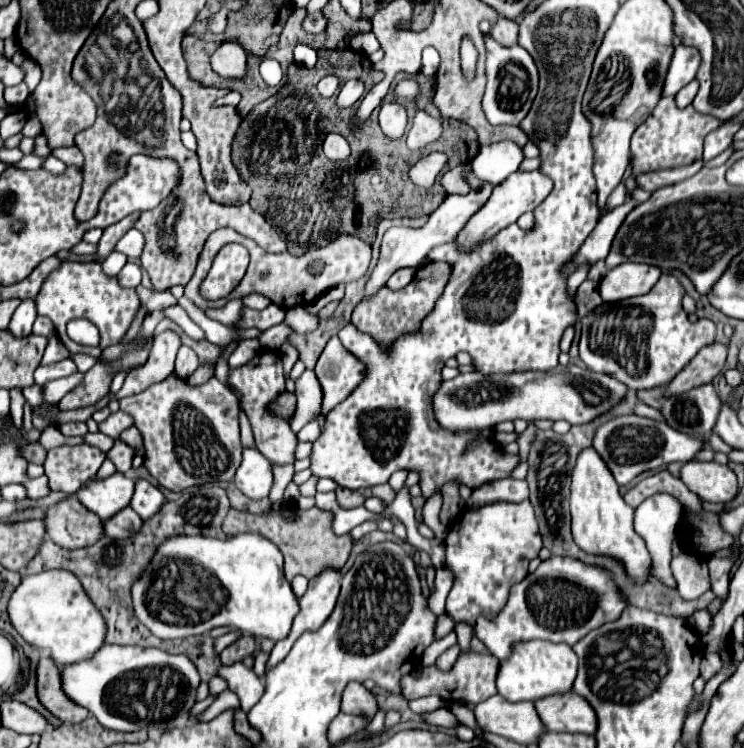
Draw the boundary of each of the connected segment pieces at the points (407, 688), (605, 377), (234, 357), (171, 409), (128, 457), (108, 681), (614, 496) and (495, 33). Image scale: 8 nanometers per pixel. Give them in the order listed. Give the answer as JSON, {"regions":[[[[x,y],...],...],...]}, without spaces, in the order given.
{"regions":[[[[466,652],[460,654],[452,670],[440,672],[436,666],[426,666],[422,668],[422,676],[416,680],[410,674],[402,678],[402,694],[412,700],[412,698],[422,698],[436,694],[446,702],[464,702],[464,704],[480,704],[486,698],[496,694],[496,676],[500,670],[500,660],[496,660],[492,654],[476,654],[476,652]]],[[[556,366],[550,372],[518,372],[518,374],[460,374],[452,380],[442,380],[434,398],[432,398],[432,410],[438,420],[438,424],[448,432],[480,432],[496,426],[498,422],[506,420],[568,420],[570,424],[588,424],[594,418],[602,416],[604,412],[612,410],[626,398],[628,388],[612,378],[610,374],[598,374],[586,368],[578,366]]],[[[246,339],[240,341],[239,345],[228,359],[229,367],[237,368],[246,364],[259,353],[260,347],[261,345],[257,339]]],[[[172,372],[164,382],[120,400],[120,410],[130,414],[144,440],[144,468],[160,486],[182,492],[190,486],[208,482],[232,482],[240,462],[240,426],[238,398],[216,376],[200,386],[188,384]]],[[[114,440],[114,446],[106,452],[106,456],[114,462],[114,466],[118,468],[118,472],[126,474],[132,468],[132,458],[134,458],[134,450],[124,444],[122,440]]],[[[106,644],[92,660],[62,668],[66,696],[94,714],[102,726],[120,732],[146,730],[150,726],[172,730],[188,724],[198,686],[196,664],[186,654],[168,654],[160,648]]],[[[584,448],[576,464],[572,468],[572,484],[570,484],[570,512],[572,512],[572,534],[574,542],[590,554],[606,554],[616,556],[624,562],[628,574],[634,578],[646,578],[650,566],[650,554],[646,550],[644,540],[636,534],[632,526],[634,510],[624,502],[618,492],[618,482],[612,478],[608,466],[600,460],[596,450]]],[[[500,18],[492,30],[490,36],[500,42],[502,46],[516,46],[518,44],[518,22],[508,20],[508,18]]]]}

